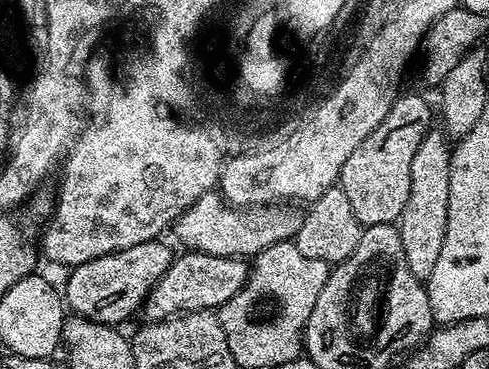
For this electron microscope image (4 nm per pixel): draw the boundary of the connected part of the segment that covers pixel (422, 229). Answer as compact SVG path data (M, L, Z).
M431 130L419 142L415 158L411 158L411 194L407 194L407 206L395 221L399 238L403 238L403 254L411 274L422 282L428 281L443 251L443 234L447 234L447 198L451 178L451 144L444 131Z

